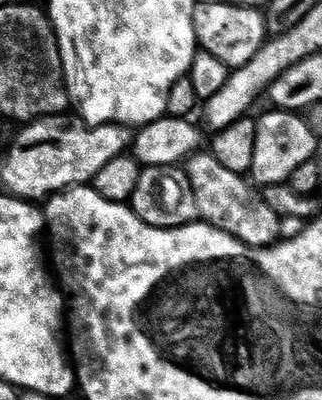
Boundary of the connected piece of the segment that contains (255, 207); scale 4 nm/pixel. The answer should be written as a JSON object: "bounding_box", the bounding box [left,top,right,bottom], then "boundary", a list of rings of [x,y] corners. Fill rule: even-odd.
{"bounding_box":[185,151,282,247],"boundary":[[[209,151],[186,160],[185,168],[199,204],[199,217],[220,231],[235,235],[252,247],[269,247],[280,240],[282,216],[277,215],[264,194],[246,177],[227,169]]]}

